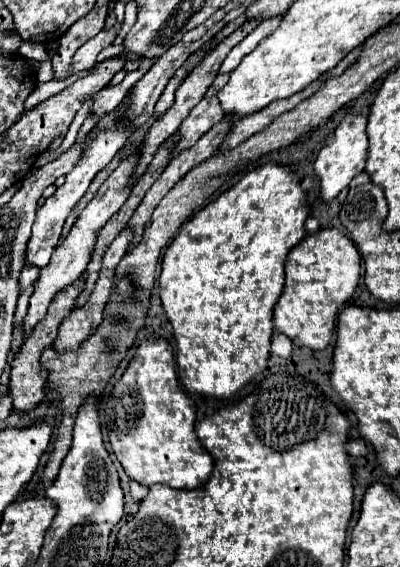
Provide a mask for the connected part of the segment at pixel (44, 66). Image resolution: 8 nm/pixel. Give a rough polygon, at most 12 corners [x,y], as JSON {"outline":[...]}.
{"outline":[[51,61],[40,63],[36,79],[45,83],[53,78]]}

